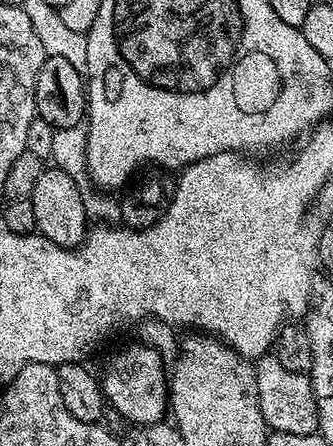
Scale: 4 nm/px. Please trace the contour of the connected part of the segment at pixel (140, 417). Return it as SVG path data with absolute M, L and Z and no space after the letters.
M149 343L130 344L123 352L118 352L106 364L106 369L100 372L102 392L106 395L107 405L114 408L126 420L131 420L134 426L161 424L168 412L168 364L162 359Z

